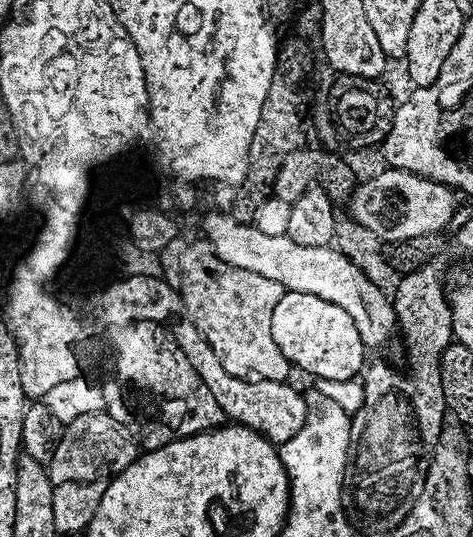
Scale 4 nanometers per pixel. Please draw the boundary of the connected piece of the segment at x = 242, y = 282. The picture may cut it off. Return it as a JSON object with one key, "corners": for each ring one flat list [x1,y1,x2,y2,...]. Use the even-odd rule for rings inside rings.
{"corners":[[206,239,192,240,188,244,182,265,181,294,186,316,213,347,225,371,246,381,287,381,292,376,293,366,285,359,285,355,281,355,281,347,277,347,273,339,273,307,281,303,281,295,285,291,283,285,259,275,257,271,247,271,245,267,227,263,215,253,215,248]]}

